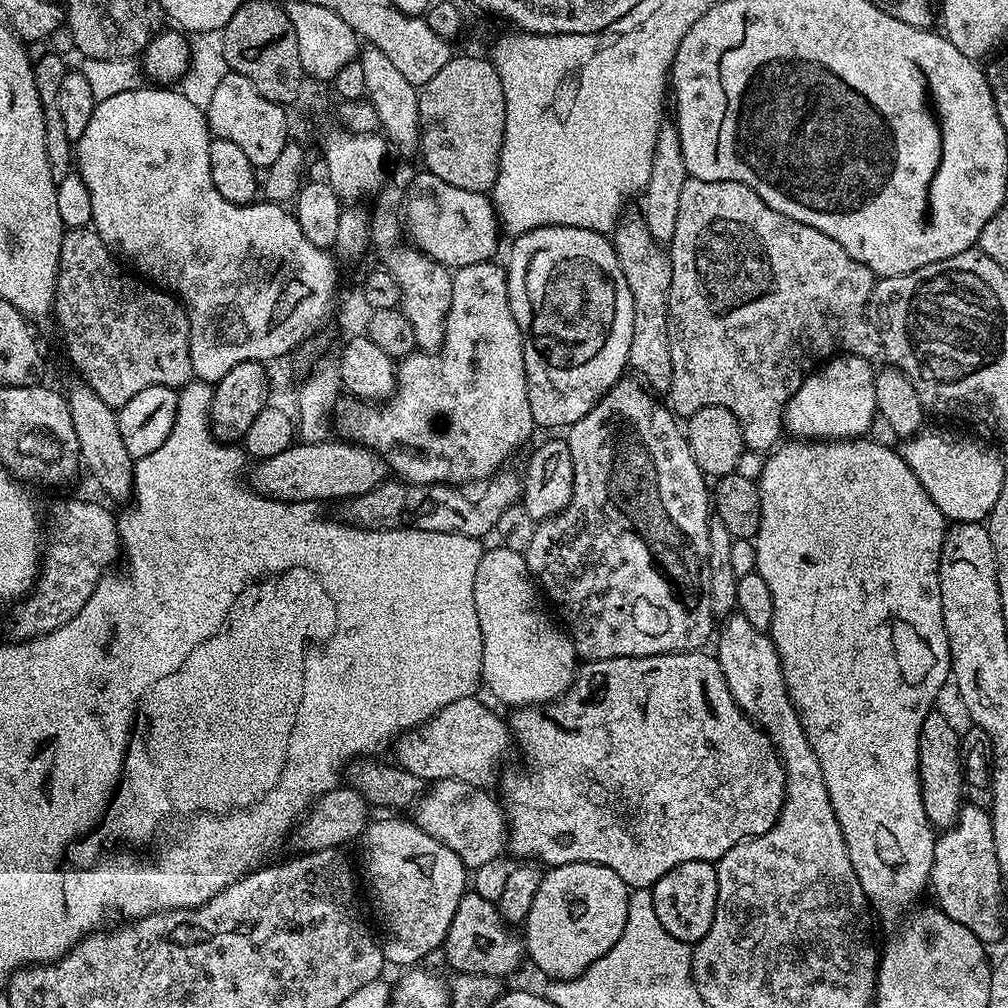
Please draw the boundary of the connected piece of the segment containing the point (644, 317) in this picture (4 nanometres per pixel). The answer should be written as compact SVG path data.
M640 218L621 219L610 239L616 247L618 266L622 266L622 278L626 278L626 286L630 286L630 298L634 298L634 334L630 334L628 368L636 371L633 373L649 389L667 389L672 373L668 333L668 291L672 277L669 257Z

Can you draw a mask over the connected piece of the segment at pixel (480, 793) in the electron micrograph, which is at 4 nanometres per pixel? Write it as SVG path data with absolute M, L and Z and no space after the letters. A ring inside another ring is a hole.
M457 780L435 781L416 801L414 805L414 813L416 812L414 822L423 832L430 834L430 838L434 838L438 842L442 842L450 850L454 850L454 854L460 856L460 861L462 861L466 869L471 870L483 866L485 862L490 862L490 858L498 858L502 855L508 839L508 821L505 809L502 807L501 801L497 797L496 801L491 796L492 794L491 791L478 786L470 786L466 782L458 782Z

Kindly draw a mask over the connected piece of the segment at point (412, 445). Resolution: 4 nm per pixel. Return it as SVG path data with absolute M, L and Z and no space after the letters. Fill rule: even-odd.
M496 262L487 264L475 264L474 266L462 266L451 273L452 301L446 314L444 323L444 345L438 352L415 351L411 356L399 361L396 370L396 390L383 402L369 402L355 398L337 399L334 405L334 428L339 435L349 442L364 445L371 452L377 452L384 459L385 465L392 468L399 479L410 484L455 484L467 485L467 480L487 481L505 467L504 464L528 439L532 436L534 425L530 414L530 394L526 382L526 362L524 361L524 339L522 330L510 310L510 298L508 297L508 273Z

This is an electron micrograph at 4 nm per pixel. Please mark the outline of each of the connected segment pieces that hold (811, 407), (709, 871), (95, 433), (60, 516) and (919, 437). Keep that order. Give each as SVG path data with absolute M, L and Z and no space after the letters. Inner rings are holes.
M837 354L823 361L790 398L784 411L785 429L804 442L863 437L877 416L876 374L873 361L861 356Z
M695 860L694 862L682 862L674 866L658 882L651 887L654 898L654 910L658 913L658 922L674 938L678 938L689 946L694 946L704 937L706 930L710 930L710 922L714 922L714 910L718 902L718 874L716 865L711 860Z
M76 382L72 389L67 389L66 399L70 406L70 418L74 418L74 434L78 434L80 463L83 471L89 472L96 479L96 484L112 500L127 501L132 494L132 473L134 461L122 443L122 433L118 430L117 409L106 406L94 390L83 382Z
M64 500L52 516L52 525L46 528L46 547L42 552L40 574L30 594L15 606L12 632L17 641L33 640L36 636L58 626L66 626L77 616L94 594L94 586L109 571L112 563L122 556L117 517L111 516L100 504L88 500ZM32 595L32 596L31 596Z
M940 430L921 431L911 437L902 448L904 460L914 470L915 476L922 482L923 488L930 494L931 500L938 506L945 519L955 523L981 523L993 509L995 499L1002 490L1002 478L1006 475L1003 462L982 442Z

